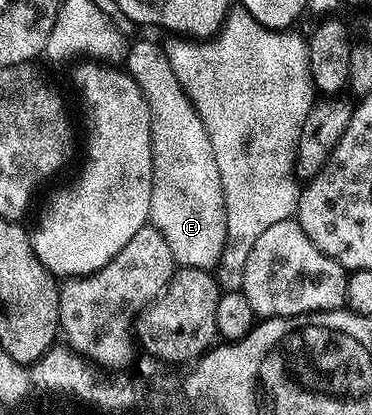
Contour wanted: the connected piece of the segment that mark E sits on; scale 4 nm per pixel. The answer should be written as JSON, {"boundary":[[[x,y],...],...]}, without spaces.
{"boundary":[[[139,40],[136,44],[134,41],[127,50],[125,70],[137,82],[137,86],[142,90],[151,111],[151,145],[153,146],[153,170],[155,171],[155,177],[153,178],[153,194],[151,195],[150,227],[160,232],[165,238],[165,242],[169,242],[169,250],[173,250],[173,258],[179,268],[214,269],[225,250],[225,222],[227,221],[227,215],[225,214],[225,202],[223,201],[223,191],[221,190],[221,174],[217,174],[217,158],[213,158],[213,146],[209,146],[209,134],[205,130],[197,110],[192,106],[191,99],[187,97],[186,90],[181,86],[181,82],[177,82],[177,74],[173,74],[171,69],[171,59],[169,59],[162,47],[158,48],[151,40]]]}

